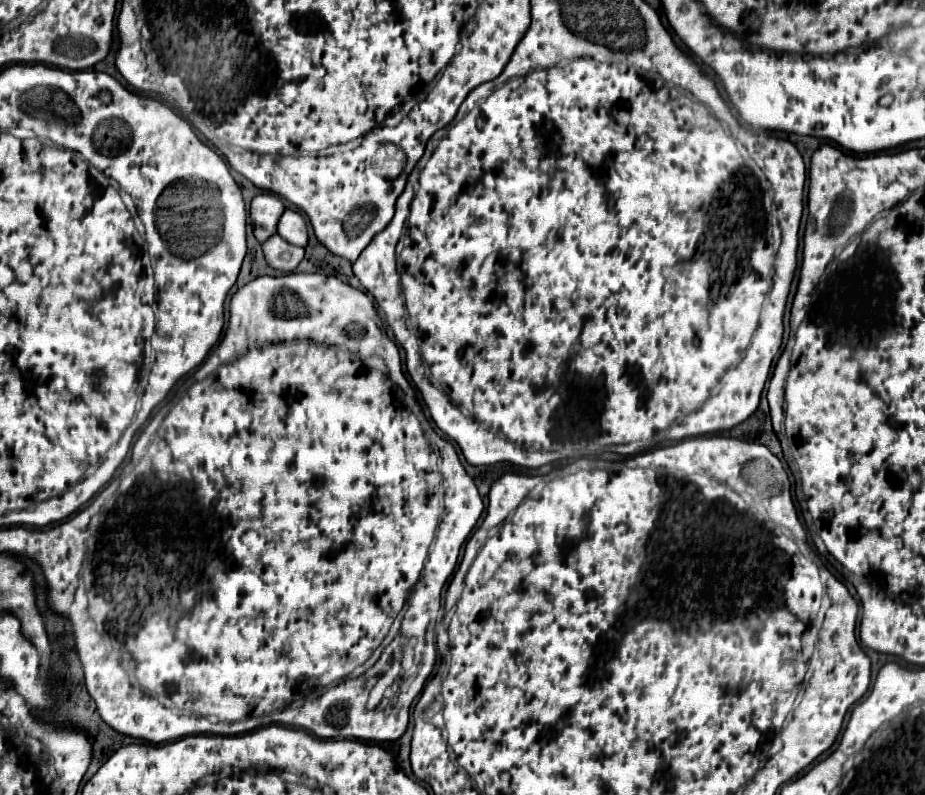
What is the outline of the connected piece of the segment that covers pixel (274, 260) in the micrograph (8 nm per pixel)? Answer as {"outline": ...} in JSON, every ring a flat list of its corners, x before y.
{"outline":[[280,235,270,237,262,247,264,247,266,263,276,271,292,273,300,265,300,261,304,259,304,249,290,245]]}

